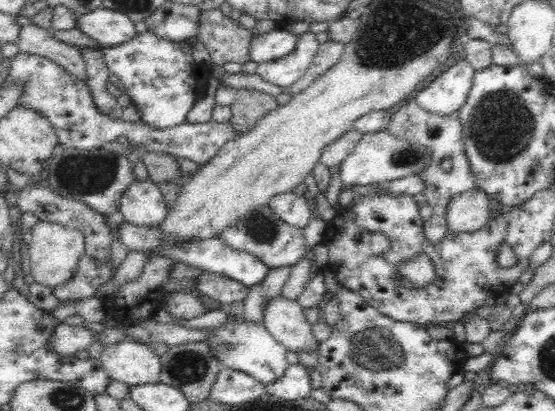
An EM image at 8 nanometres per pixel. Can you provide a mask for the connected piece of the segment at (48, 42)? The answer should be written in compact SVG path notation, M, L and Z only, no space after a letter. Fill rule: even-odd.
M34 23L20 26L17 42L19 51L36 54L63 66L72 76L86 82L86 61L80 47L58 40L51 30L40 28Z

